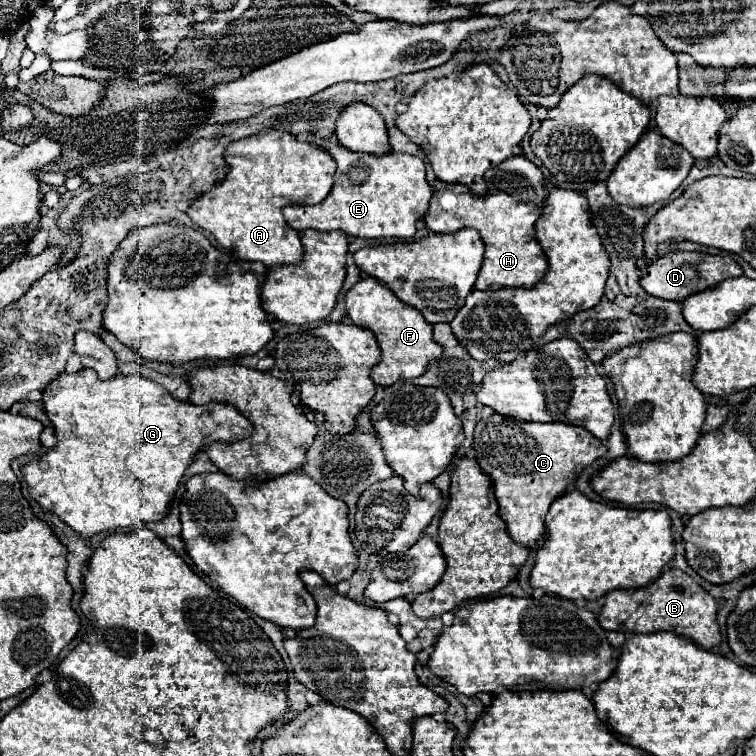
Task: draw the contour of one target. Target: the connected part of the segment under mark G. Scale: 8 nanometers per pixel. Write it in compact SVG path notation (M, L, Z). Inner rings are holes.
M84 368L76 374L58 376L44 390L44 408L56 430L58 444L40 460L22 468L30 496L44 512L56 514L82 538L118 528L138 528L148 522L160 522L174 499L174 492L188 470L194 456L212 442L244 440L252 432L252 424L230 404L196 406L178 402L162 386L138 376L118 374L112 380L100 380L94 370Z

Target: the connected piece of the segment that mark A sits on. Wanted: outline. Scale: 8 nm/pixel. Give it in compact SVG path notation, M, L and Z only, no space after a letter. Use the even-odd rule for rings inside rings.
M262 130L246 140L232 142L224 158L230 166L226 180L190 206L190 220L208 230L222 248L234 253L235 259L262 262L268 268L298 264L304 248L300 234L284 220L282 208L290 204L318 204L328 196L336 170L332 156L314 144L298 142L288 132Z

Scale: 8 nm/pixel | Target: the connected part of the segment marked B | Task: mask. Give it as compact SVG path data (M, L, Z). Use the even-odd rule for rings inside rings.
M668 568L662 572L662 576L658 576L652 584L644 588L608 592L598 622L604 630L614 630L622 634L650 634L670 630L674 634L690 638L704 650L712 650L722 640L716 614L716 600L698 582L694 582L694 578L678 568Z

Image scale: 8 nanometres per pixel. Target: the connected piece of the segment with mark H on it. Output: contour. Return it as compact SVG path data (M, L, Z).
M512 156L486 172L488 194L476 198L466 186L448 186L436 190L426 214L426 226L438 234L454 234L460 228L474 228L486 244L482 270L476 278L478 290L500 290L508 286L532 288L548 272L548 262L534 236L534 224L542 214L550 186L542 170L526 156Z

